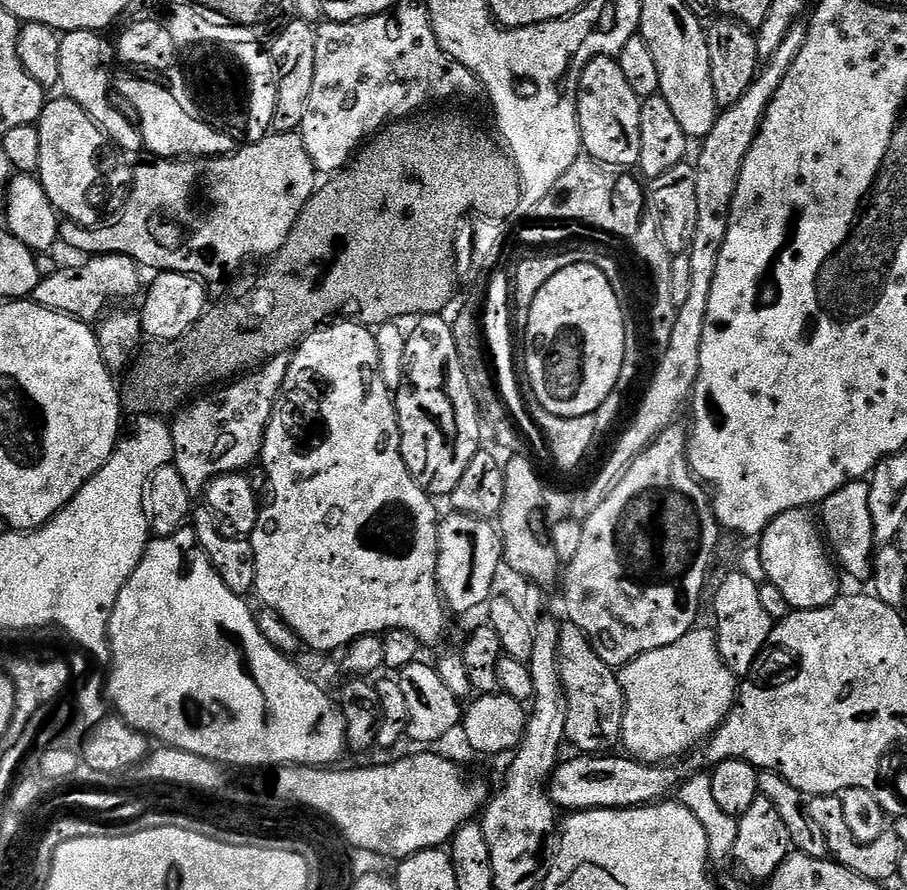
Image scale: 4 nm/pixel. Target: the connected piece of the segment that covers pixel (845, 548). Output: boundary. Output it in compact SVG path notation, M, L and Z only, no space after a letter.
M854 480L839 492L830 494L819 505L818 520L831 555L843 575L853 576L856 580L864 580L867 576L869 579L874 572L874 549L877 547L874 518L870 518L869 485L864 480Z

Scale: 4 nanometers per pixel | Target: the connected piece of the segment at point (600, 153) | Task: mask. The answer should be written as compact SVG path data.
M610 56L594 58L580 79L580 94L576 102L580 119L580 140L585 153L601 165L613 164L618 170L632 170L642 154L642 98L634 94L626 74L622 74L619 59Z

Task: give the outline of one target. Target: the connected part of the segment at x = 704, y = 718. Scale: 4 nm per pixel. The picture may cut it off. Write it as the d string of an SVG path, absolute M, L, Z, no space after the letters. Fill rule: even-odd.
M703 626L670 646L662 646L662 650L642 654L619 669L618 675L624 688L622 744L635 759L646 764L672 762L668 760L707 741L732 711L738 695L737 677L720 656L715 631L707 632Z

